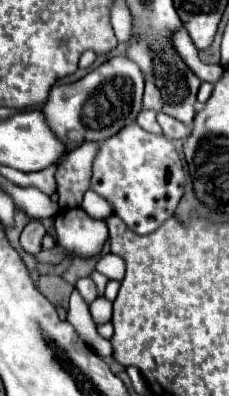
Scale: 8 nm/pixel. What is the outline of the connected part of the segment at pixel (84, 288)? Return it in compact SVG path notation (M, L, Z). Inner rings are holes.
M79 279L77 281L77 291L81 293L81 297L87 301L87 303L91 303L95 297L97 297L97 291L95 291L95 283L91 281L91 279Z

